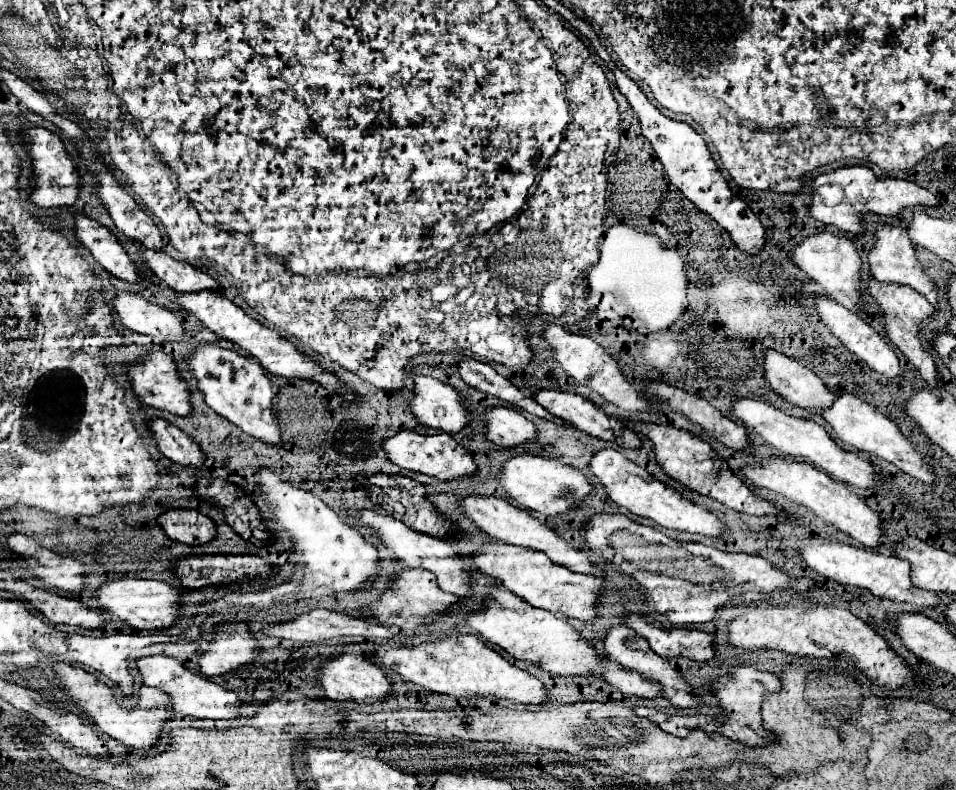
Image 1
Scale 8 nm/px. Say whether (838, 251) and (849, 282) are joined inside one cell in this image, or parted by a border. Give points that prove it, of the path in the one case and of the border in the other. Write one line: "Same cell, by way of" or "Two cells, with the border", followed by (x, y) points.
Same cell, by way of (843, 267)

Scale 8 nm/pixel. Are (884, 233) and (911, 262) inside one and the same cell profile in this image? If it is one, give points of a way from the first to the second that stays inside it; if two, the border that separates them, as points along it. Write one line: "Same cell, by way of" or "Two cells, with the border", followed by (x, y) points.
Same cell, by way of (887, 256)

